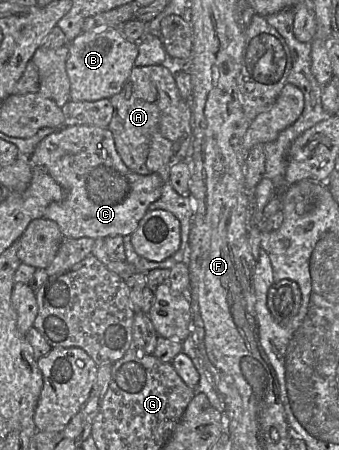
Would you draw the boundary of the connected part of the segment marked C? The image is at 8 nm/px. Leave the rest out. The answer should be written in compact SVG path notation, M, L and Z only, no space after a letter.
M71 126L63 127L61 130L54 132L45 137L34 149L30 155L32 167L41 167L45 169L49 175L62 187L65 193L63 200L51 203L44 212L42 218L46 218L56 222L60 228L61 233L65 238L82 238L89 237L92 239L108 238L116 235L129 236L137 229L140 220L148 211L149 206L161 196L162 186L165 183L158 174L140 175L132 172L122 161L119 153L116 150L115 141L112 133L107 128L89 127L89 126Z

